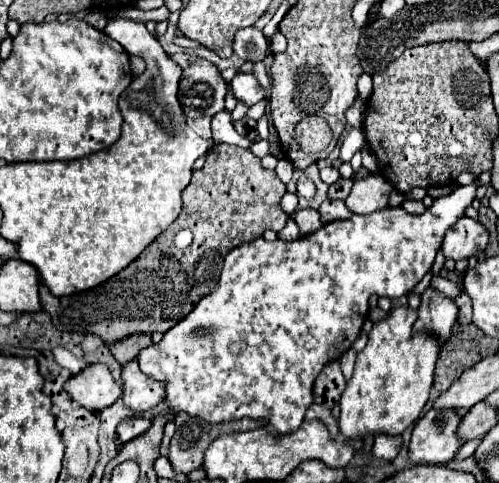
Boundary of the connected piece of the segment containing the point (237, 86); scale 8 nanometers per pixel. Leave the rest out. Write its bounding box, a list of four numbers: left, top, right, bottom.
[232,73,264,105]

